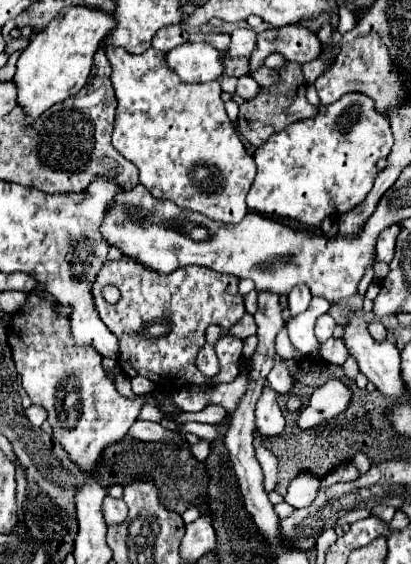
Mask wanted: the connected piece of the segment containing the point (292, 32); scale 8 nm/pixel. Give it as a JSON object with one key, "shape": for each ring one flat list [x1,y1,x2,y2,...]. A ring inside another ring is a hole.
{"shape":[[292,23,280,29,266,29,258,33,256,51,250,57,250,71,262,67,262,61,272,53,280,53,288,61,296,61,304,65,316,59,320,49,322,43,318,41,318,37,300,23]]}

